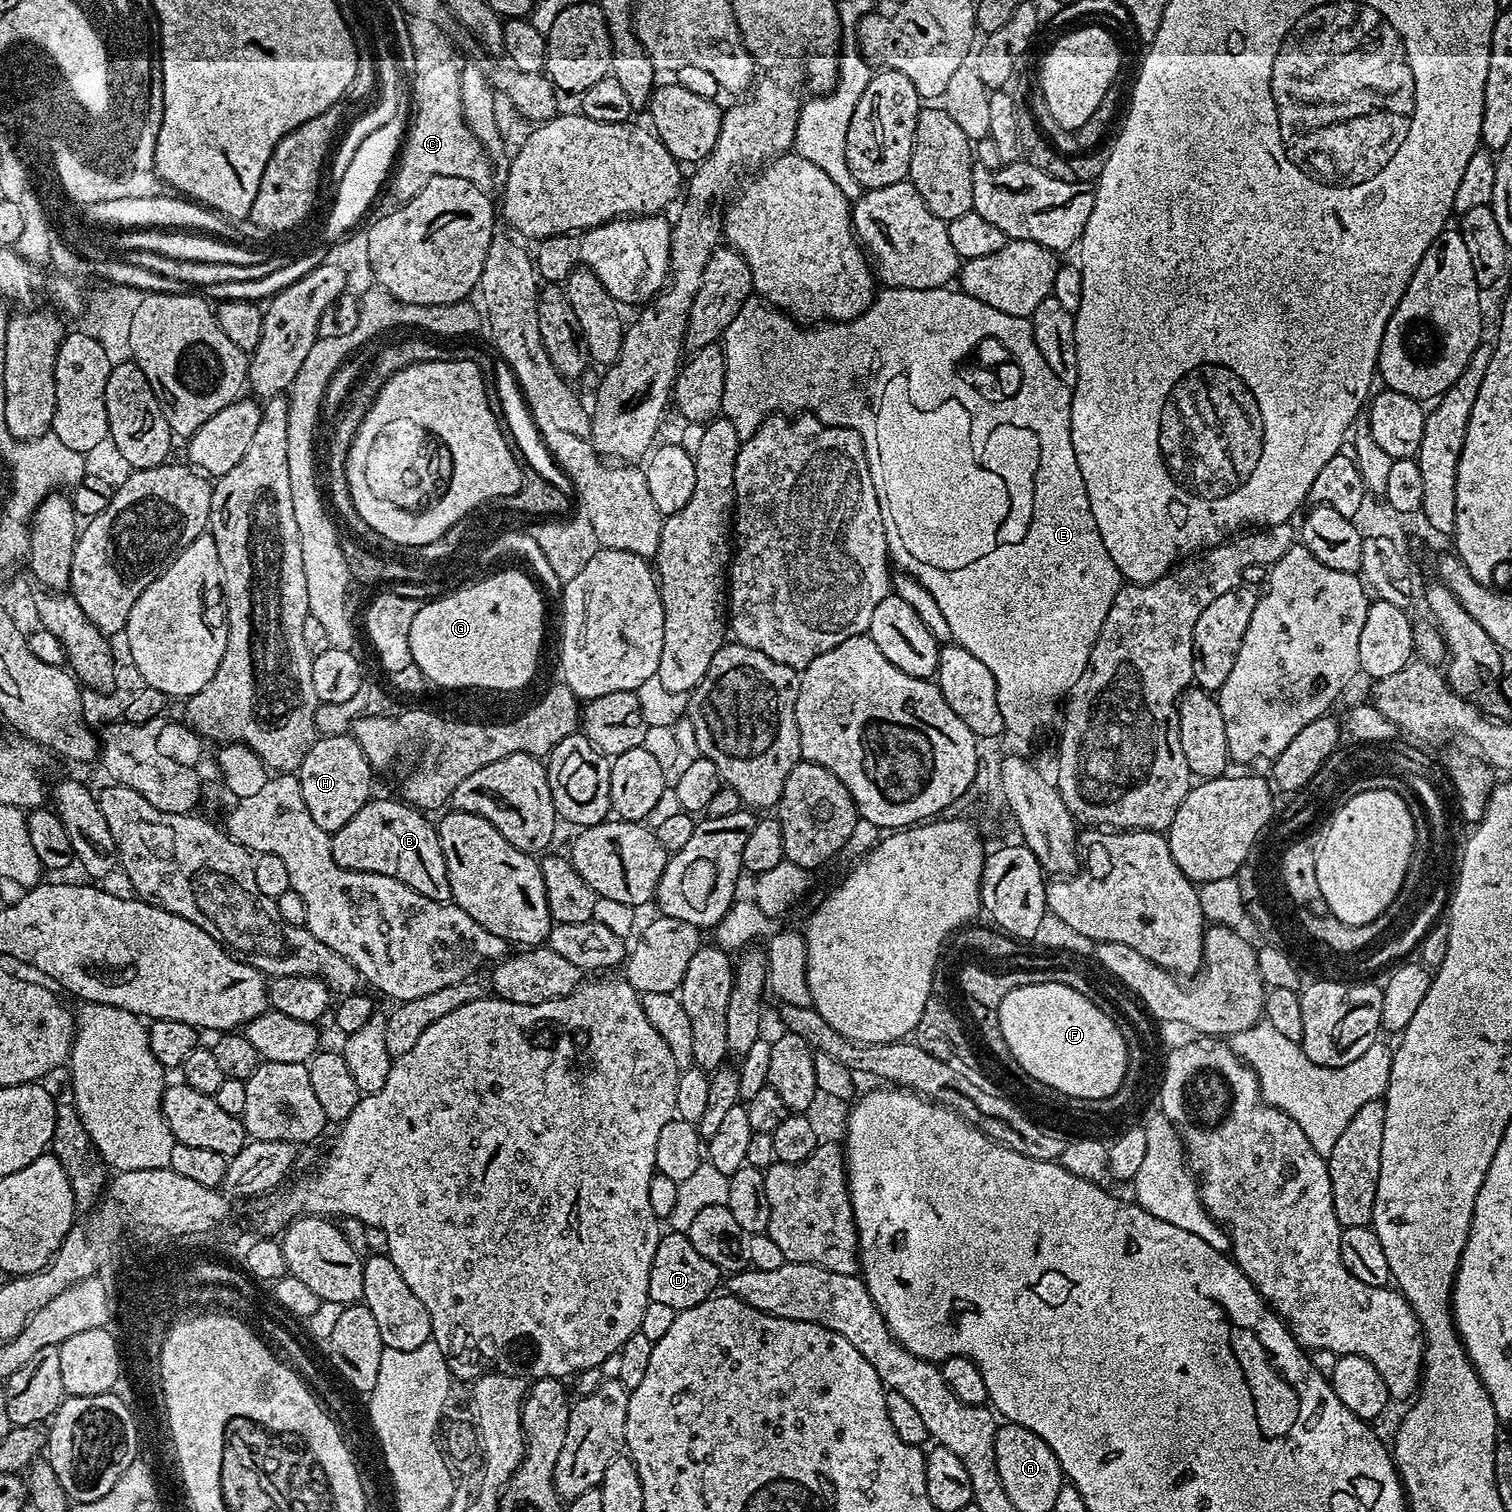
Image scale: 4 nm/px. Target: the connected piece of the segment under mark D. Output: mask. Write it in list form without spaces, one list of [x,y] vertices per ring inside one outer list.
[[[668,1230],[661,1235],[658,1250],[654,1250],[654,1262],[650,1262],[649,1300],[662,1302],[666,1306],[674,1306],[676,1312],[681,1312],[709,1299],[719,1289],[716,1288],[719,1284],[721,1287],[720,1268],[714,1266],[714,1262],[702,1258],[698,1250],[694,1250],[694,1245],[690,1243],[687,1234]]]

